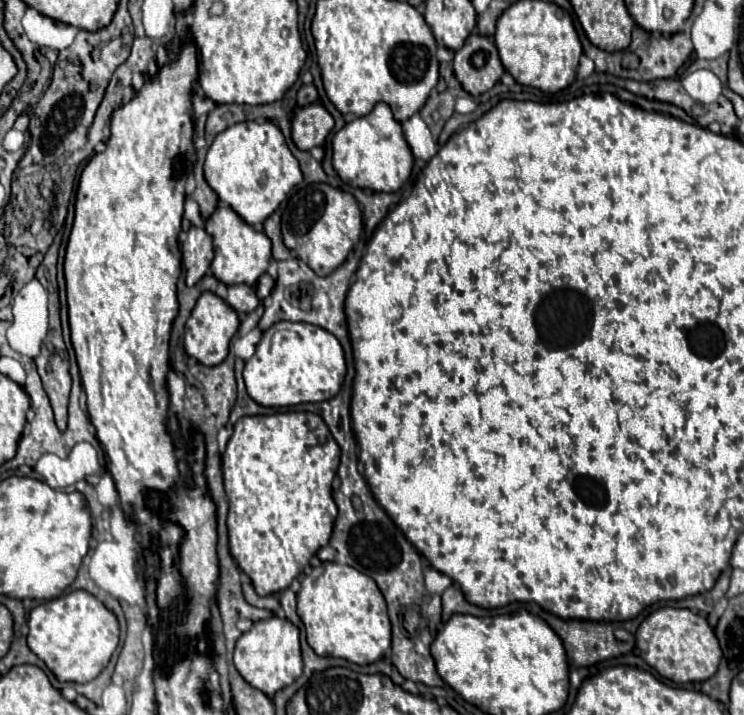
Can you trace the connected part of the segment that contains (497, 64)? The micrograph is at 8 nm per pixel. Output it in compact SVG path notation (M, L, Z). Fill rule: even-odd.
M481 34L467 38L463 48L455 52L453 64L457 80L471 96L481 96L491 90L505 72L495 44Z

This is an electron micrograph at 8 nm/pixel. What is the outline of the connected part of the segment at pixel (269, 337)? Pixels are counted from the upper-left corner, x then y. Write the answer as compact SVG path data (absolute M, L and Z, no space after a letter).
M277 322L263 332L261 342L243 370L247 394L261 406L295 406L333 398L345 378L345 358L339 340L313 324Z

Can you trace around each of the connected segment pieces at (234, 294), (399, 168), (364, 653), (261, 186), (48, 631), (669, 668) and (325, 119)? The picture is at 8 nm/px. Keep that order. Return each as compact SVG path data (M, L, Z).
M233 284L229 286L229 296L227 296L227 304L237 310L239 314L249 314L257 308L259 298L255 294L255 288L249 284Z
M379 102L371 114L345 124L333 136L333 168L345 184L375 192L397 192L407 182L413 168L413 154L403 138L401 124L393 118L385 102Z
M323 562L321 566L313 568L311 574L301 580L301 590L297 592L297 614L305 624L309 646L319 656L335 656L355 664L371 664L390 649L391 622L387 616L385 598L377 588L375 580L355 570L353 566L345 566L339 562Z
M271 120L241 122L217 134L203 170L207 184L219 194L219 200L231 206L251 226L259 226L271 216L289 190L303 180L297 158L291 154L279 126Z
M87 590L47 600L29 614L29 648L47 664L59 682L89 682L111 660L119 644L117 616Z
M665 606L651 612L637 628L637 648L649 666L677 684L703 682L711 678L717 672L721 660L719 640L707 618L691 612L689 608Z
M309 104L301 108L293 118L293 142L299 150L323 146L331 128L333 116L321 104Z

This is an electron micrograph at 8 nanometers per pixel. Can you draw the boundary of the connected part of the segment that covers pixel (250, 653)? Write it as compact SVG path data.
M271 616L267 620L259 620L251 626L251 630L243 632L235 646L235 668L239 674L253 686L263 690L269 698L289 686L293 680L299 678L303 670L301 660L301 646L299 646L299 628L291 624L287 618Z

